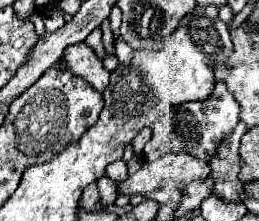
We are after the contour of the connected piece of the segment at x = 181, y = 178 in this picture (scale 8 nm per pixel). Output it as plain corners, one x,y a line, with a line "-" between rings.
166,153
156,161
144,161
140,171
136,171
124,183
120,183
118,189
124,195
142,195
166,185
188,185
194,179
206,179
208,173
208,163
188,153

